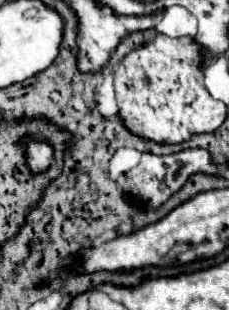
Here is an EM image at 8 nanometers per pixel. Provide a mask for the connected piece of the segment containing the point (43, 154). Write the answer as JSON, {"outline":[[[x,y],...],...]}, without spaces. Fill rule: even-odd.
{"outline":[[[31,140],[27,142],[27,162],[33,172],[47,170],[51,164],[51,156],[53,156],[53,150],[47,144],[31,142]]]}

